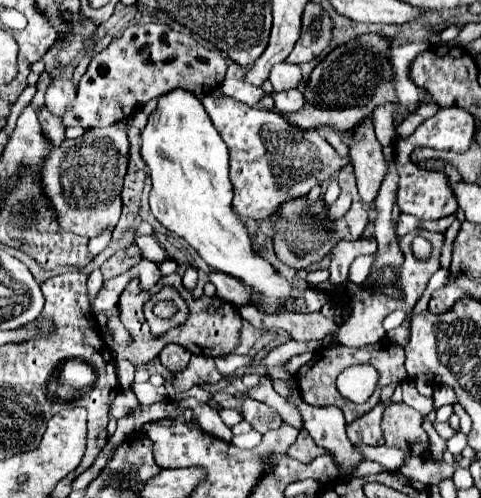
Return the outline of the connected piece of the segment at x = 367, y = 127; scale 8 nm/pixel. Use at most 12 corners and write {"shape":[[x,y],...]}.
{"shape":[[365,118],[341,140],[363,202],[377,196],[387,166]]}

